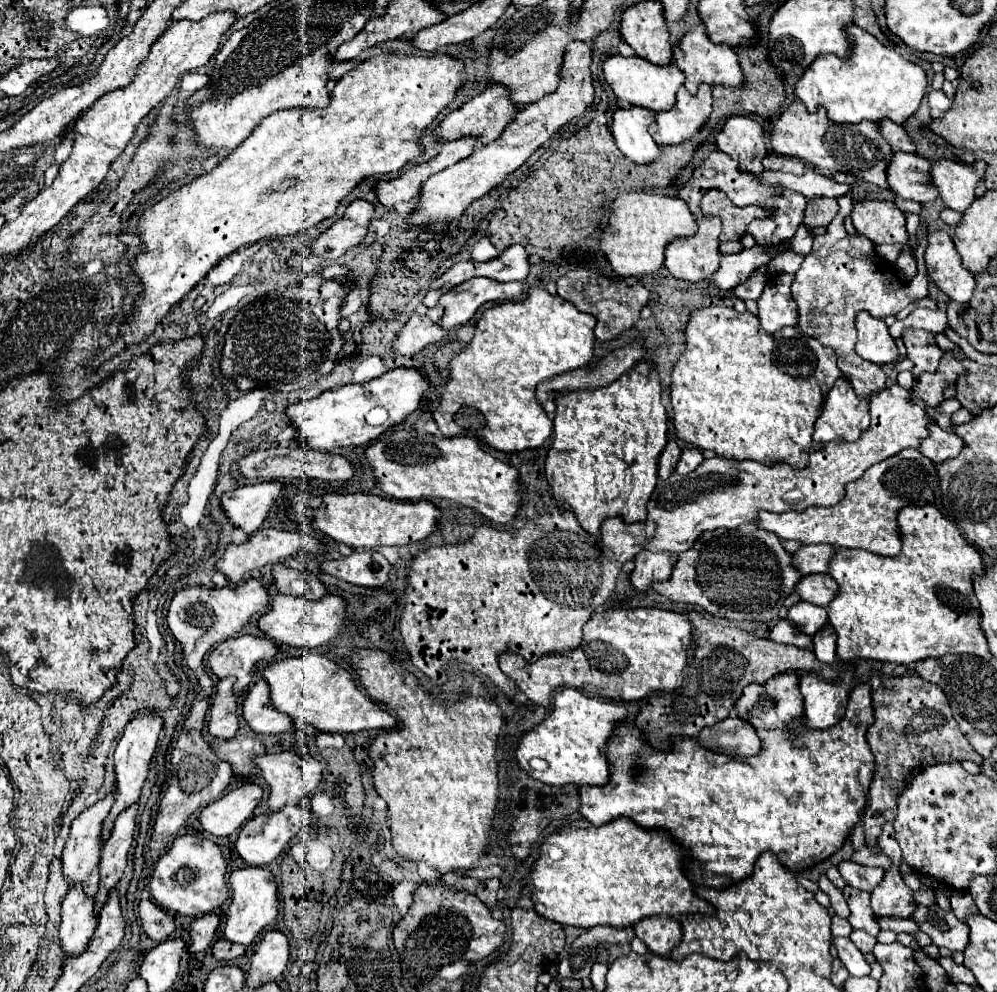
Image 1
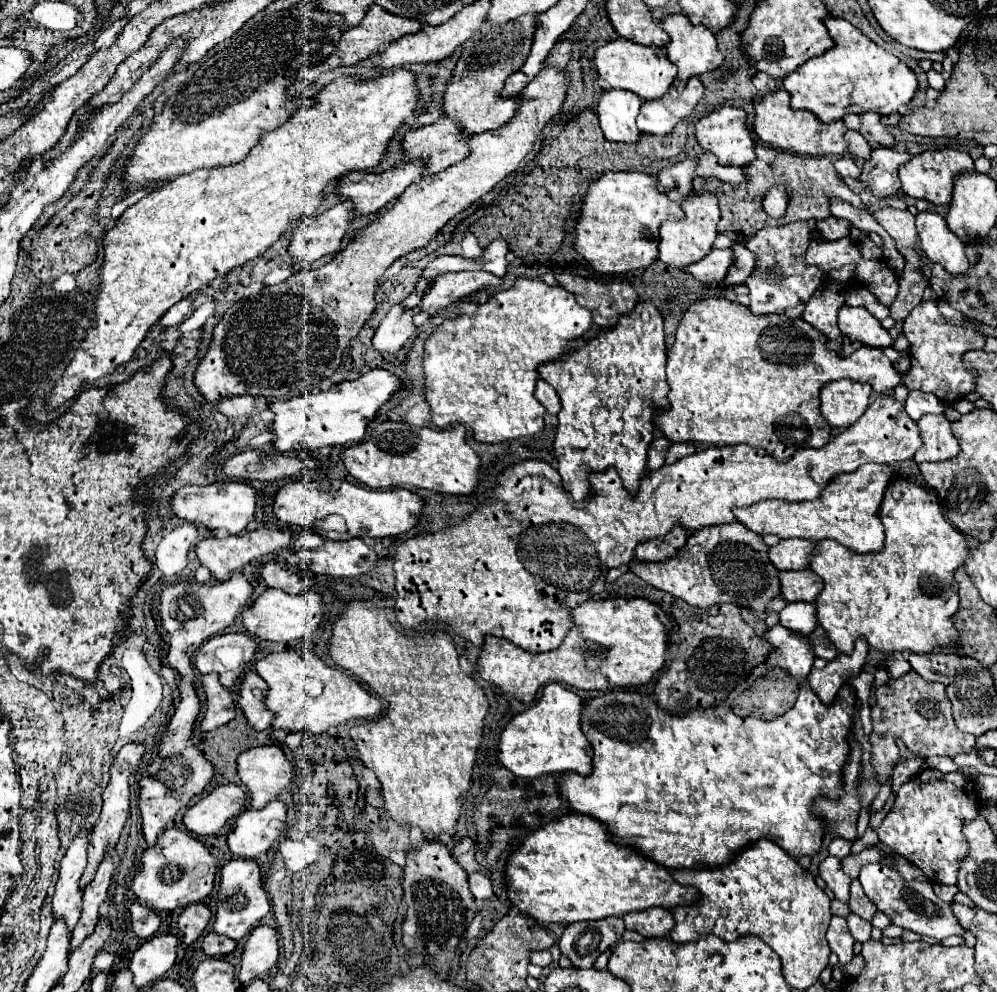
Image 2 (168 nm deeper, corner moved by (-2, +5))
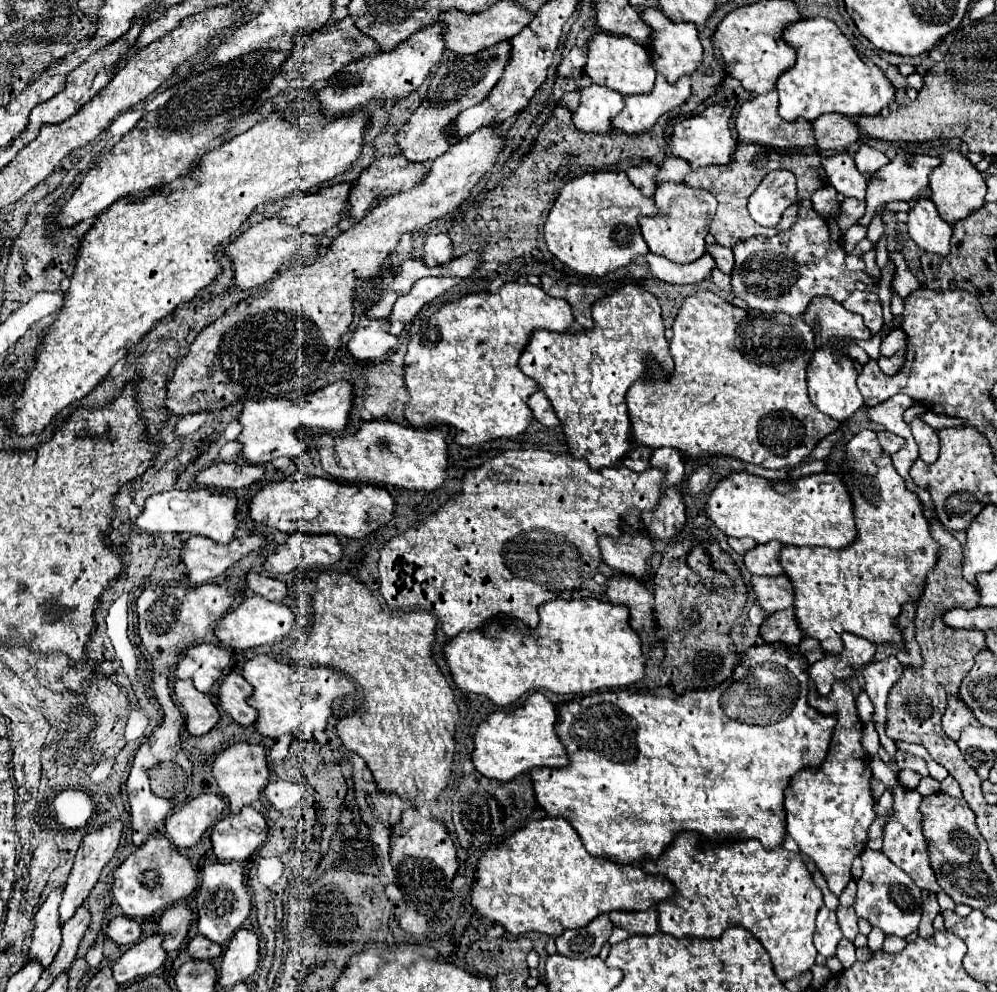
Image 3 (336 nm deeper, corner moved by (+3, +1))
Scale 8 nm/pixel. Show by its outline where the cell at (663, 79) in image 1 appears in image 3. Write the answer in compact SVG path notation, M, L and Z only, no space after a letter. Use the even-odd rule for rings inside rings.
M599 31L593 35L587 51L587 63L583 69L595 85L605 85L609 89L619 91L621 95L643 95L651 93L651 87L655 87L655 69L651 65L651 57L647 49L629 37L611 35L605 31Z

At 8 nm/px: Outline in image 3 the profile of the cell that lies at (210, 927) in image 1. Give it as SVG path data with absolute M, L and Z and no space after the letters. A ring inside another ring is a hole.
M175 905L163 913L159 927L161 927L161 933L165 935L165 941L163 941L165 951L175 951L181 947L181 943L185 941L191 929L191 919L193 919L193 913L185 905Z

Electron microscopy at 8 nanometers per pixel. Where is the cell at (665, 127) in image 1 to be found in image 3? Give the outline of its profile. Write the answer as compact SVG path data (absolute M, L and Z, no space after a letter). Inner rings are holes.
M657 77L651 93L625 97L625 109L613 119L613 127L631 135L651 131L665 113L685 105L689 97L689 77L681 77L675 85L669 85L665 77Z

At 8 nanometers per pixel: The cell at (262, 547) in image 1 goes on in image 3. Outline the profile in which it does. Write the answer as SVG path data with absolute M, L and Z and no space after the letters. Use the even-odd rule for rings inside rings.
M249 535L245 539L233 539L225 545L215 543L207 537L189 537L185 541L185 549L181 553L181 561L187 567L187 577L191 585L203 585L223 571L227 571L233 563L255 549L267 547L267 539L261 535Z

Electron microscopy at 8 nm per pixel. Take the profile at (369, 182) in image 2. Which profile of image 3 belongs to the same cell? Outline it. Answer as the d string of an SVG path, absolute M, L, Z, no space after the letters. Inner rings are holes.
M337 183L331 187L323 187L317 189L313 193L295 193L287 199L281 199L273 205L267 205L265 211L271 217L279 217L285 223L303 229L305 233L311 235L325 235L329 229L335 229L343 223L343 217L349 219L349 211L351 211L351 203L349 203L349 193L351 193L351 183Z

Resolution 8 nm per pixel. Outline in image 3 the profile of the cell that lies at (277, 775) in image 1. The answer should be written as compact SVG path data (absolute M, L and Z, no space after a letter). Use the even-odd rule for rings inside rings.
M235 743L229 749L221 751L213 765L213 775L223 791L223 795L229 799L231 813L239 813L245 805L251 805L257 795L267 787L271 771L265 761L265 747L263 745L249 745L249 743Z

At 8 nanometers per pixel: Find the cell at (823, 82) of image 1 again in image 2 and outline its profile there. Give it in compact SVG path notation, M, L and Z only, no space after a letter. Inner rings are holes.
M824 19L834 47L820 57L808 59L792 75L784 79L784 87L790 93L790 107L804 109L816 115L824 123L842 119L844 113L866 113L876 111L890 115L910 103L918 89L916 75L892 53L884 51L862 35L846 19Z

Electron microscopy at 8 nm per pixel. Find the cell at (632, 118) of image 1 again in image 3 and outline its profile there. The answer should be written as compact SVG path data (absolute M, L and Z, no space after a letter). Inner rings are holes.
M591 85L581 89L579 109L573 113L573 123L583 133L609 133L611 121L623 111L623 95L613 89Z

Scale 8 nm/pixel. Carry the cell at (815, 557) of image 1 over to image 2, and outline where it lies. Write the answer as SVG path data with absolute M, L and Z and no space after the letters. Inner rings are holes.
M784 539L778 545L770 547L768 559L780 571L784 569L800 571L808 567L808 553L812 551L812 545L814 543L806 539Z

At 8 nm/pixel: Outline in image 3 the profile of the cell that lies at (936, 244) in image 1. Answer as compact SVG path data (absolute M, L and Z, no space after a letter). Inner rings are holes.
M917 199L911 207L907 233L923 251L935 251L943 257L949 253L951 225L939 217L931 199Z

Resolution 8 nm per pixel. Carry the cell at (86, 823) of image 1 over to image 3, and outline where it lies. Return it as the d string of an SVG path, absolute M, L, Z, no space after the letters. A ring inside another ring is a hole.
M63 885L55 887L43 907L35 915L33 943L29 947L29 959L37 959L43 967L53 963L61 947L61 921L59 921L59 901L63 897Z

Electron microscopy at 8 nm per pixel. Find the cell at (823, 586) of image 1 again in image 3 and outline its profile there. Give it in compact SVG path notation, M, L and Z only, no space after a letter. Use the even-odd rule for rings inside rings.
M753 575L751 577L751 587L755 589L757 603L767 611L783 611L787 607L793 607L793 589L791 589L791 579L787 575L779 577L761 577Z

